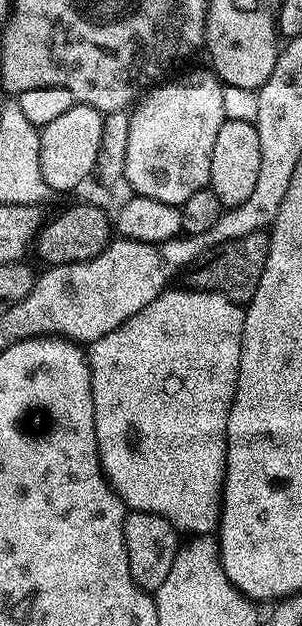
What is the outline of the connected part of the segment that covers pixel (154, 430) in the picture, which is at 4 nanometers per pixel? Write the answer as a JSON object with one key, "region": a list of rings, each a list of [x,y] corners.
{"region":[[[184,288],[161,293],[145,306],[145,310],[133,314],[133,318],[117,326],[117,330],[90,344],[91,385],[99,457],[108,480],[115,482],[119,479],[127,484],[121,488],[123,503],[133,506],[137,512],[163,516],[180,534],[205,536],[218,529],[219,509],[223,507],[227,423],[241,366],[243,326],[235,322],[224,332],[213,333],[206,344],[195,317],[199,307],[203,300],[208,300],[230,309],[231,299],[222,292],[208,292],[204,296],[198,290]]]}

